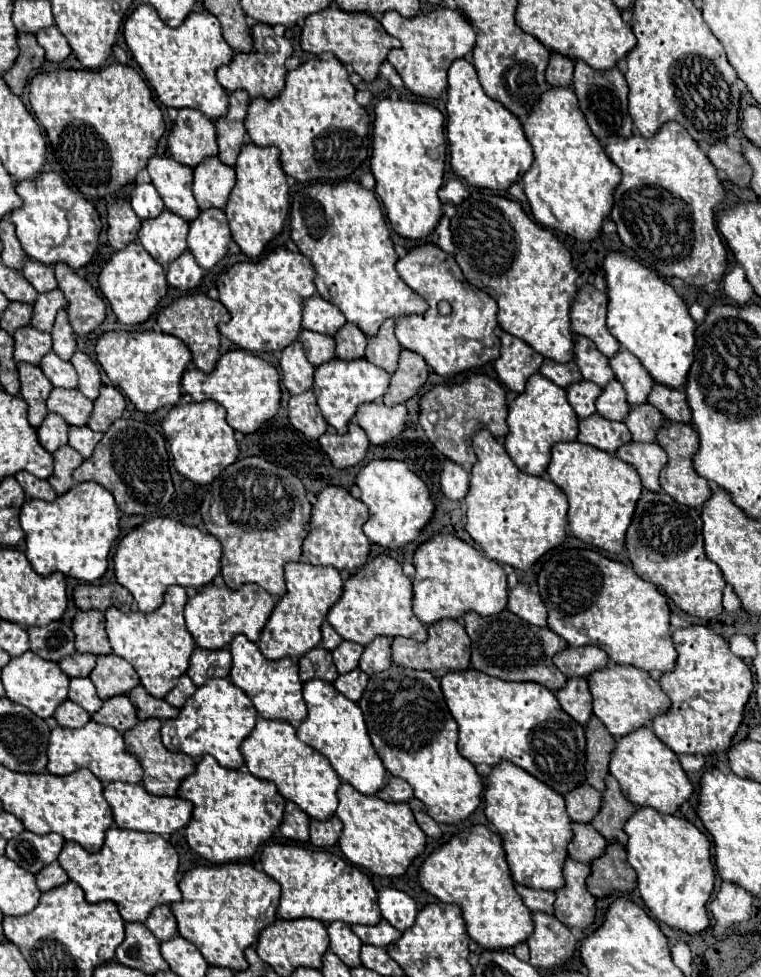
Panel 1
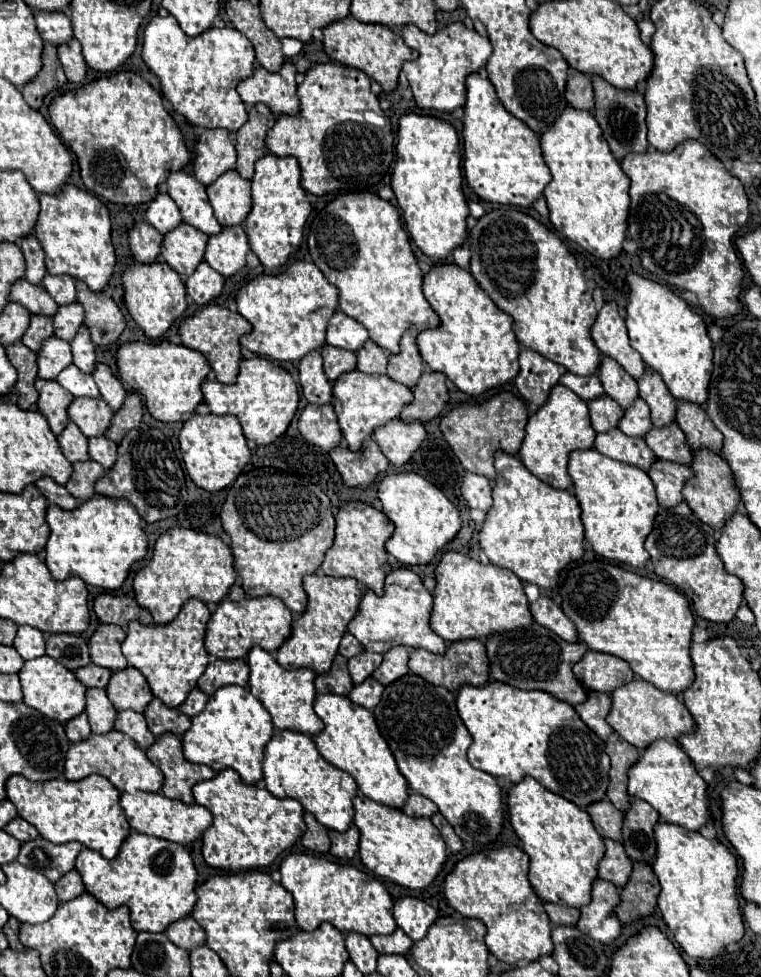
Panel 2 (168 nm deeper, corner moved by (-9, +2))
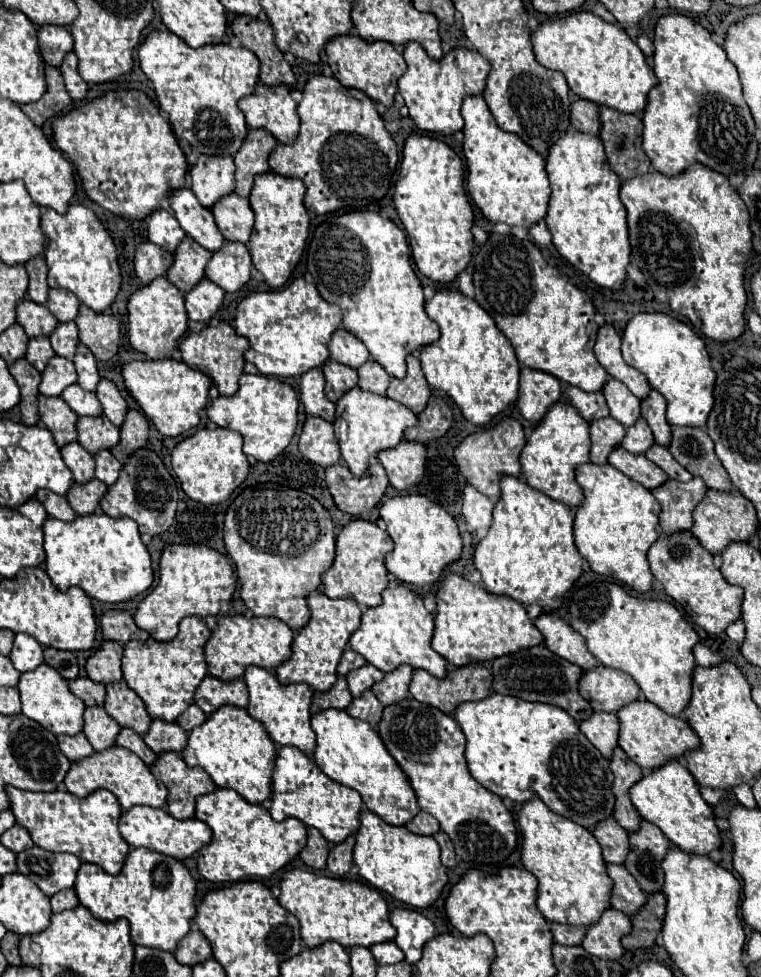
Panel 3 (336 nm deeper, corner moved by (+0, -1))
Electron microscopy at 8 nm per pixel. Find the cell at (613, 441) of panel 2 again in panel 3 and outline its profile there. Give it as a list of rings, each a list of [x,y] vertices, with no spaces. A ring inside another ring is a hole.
[[[618,446],[610,452],[608,462],[614,468],[618,468],[620,472],[624,472],[628,478],[640,482],[648,490],[654,490],[654,486],[662,486],[668,480],[668,476],[654,462],[648,462],[646,456],[630,454],[630,452],[622,450],[622,446]]]

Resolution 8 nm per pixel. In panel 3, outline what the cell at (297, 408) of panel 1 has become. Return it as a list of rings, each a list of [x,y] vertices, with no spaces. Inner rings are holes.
[[[306,416],[298,448],[304,458],[322,468],[334,466],[342,460],[338,440],[334,436],[334,426],[322,418]]]

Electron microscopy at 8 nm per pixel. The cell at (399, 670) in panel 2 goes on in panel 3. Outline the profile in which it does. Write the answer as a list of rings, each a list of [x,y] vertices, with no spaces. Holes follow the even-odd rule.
[[[400,666],[392,674],[386,674],[382,682],[374,684],[372,692],[376,698],[384,704],[390,706],[392,702],[400,702],[408,696],[408,686],[412,682],[412,668],[410,666]]]

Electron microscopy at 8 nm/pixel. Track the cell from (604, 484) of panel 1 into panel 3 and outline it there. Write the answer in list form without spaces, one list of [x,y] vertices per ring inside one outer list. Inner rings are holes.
[[[582,464],[576,468],[576,480],[584,490],[584,504],[576,510],[574,538],[576,548],[596,574],[610,576],[634,592],[646,594],[652,588],[652,572],[646,552],[658,538],[660,504],[648,488],[630,480],[610,464]]]

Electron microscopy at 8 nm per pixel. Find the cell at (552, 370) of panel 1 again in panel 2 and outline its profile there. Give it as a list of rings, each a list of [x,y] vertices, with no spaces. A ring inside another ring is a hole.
[[[565,373],[561,375],[561,385],[569,387],[573,393],[577,393],[581,399],[589,401],[589,399],[595,399],[599,395],[603,395],[603,387],[601,387],[601,381],[597,379],[597,375],[573,375],[573,373]]]

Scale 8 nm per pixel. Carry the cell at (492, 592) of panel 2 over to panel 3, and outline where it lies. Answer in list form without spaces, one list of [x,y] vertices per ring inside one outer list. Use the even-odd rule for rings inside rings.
[[[448,574],[436,594],[438,612],[434,618],[436,632],[432,646],[456,668],[472,662],[492,662],[502,654],[516,654],[520,650],[540,646],[544,636],[528,618],[526,608],[506,596],[494,596],[466,578]]]

